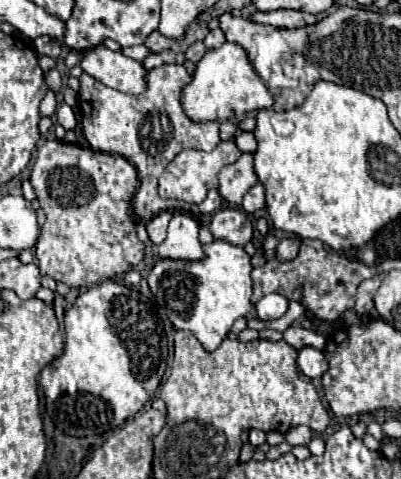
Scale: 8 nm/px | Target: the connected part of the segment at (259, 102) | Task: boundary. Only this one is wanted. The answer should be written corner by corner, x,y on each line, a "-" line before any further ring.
225,42
221,48
207,50
205,56
197,62
191,82
181,90
181,108
193,122
241,120
245,112
263,110
271,106
273,96
249,64
245,50
239,44
231,42

